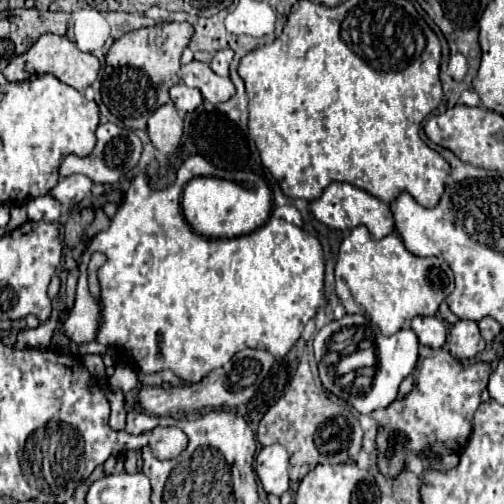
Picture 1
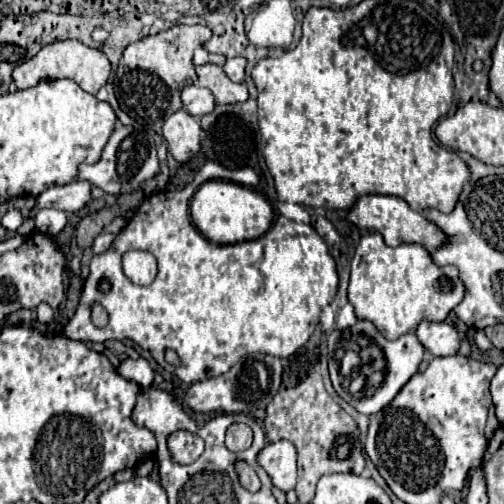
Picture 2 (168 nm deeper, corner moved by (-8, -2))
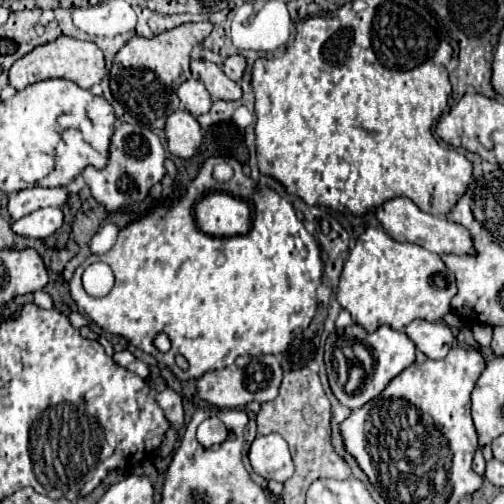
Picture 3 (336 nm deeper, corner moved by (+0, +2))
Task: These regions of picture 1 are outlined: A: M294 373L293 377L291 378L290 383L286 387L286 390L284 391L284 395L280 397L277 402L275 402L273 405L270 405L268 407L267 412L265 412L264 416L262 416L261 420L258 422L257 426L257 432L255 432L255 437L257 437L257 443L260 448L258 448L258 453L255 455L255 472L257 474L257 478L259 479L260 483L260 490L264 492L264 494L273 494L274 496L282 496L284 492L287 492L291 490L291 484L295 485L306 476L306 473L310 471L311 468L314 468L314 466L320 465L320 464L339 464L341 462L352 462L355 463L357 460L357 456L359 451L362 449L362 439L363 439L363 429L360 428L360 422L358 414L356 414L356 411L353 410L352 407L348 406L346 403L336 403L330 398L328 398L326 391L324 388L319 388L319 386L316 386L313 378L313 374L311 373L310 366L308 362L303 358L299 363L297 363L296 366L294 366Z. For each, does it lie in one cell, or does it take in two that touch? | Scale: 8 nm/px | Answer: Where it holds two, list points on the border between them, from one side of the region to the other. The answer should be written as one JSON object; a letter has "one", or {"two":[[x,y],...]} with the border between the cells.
{"A":{"two":[[260,447],[272,443],[279,443],[283,447],[288,455],[288,480],[290,484]]}}

